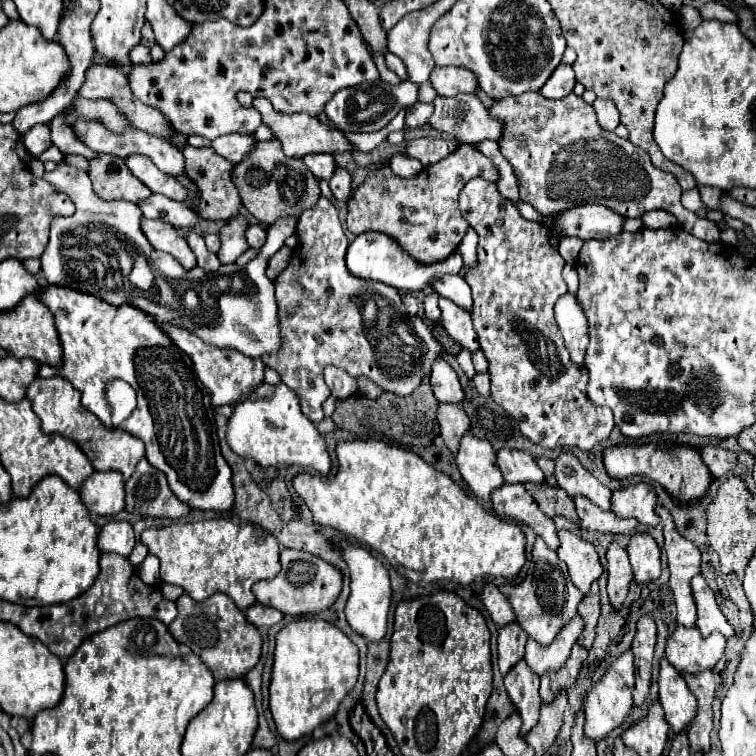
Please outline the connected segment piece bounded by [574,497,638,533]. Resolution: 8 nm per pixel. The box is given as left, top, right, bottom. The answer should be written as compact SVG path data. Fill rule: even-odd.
M576 497L574 505L576 505L576 515L580 519L582 529L588 529L588 531L632 533L634 527L638 525L636 519L620 519L616 513L602 511L590 499L584 499L584 497Z

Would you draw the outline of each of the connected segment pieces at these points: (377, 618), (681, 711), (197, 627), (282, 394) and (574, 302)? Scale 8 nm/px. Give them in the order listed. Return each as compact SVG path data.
M338 541L338 551L346 565L350 567L350 597L346 603L346 619L352 625L356 633L366 637L368 641L380 641L386 635L386 625L388 625L388 609L390 609L390 579L386 567L364 547L348 543L348 541Z
M666 657L660 661L658 673L658 687L660 687L660 703L664 707L664 719L674 733L688 729L694 715L696 715L696 699L688 689L684 677L668 663Z
M184 593L176 599L176 607L178 615L168 625L172 637L188 645L206 663L216 681L242 677L258 663L262 637L258 629L244 619L244 611L240 611L228 595L214 593L206 601L194 601L188 593Z
M260 383L260 387L256 387L256 391L252 391L246 401L236 403L232 417L228 419L226 439L234 453L240 457L250 457L262 467L300 465L304 469L314 469L320 475L328 475L330 471L330 455L326 451L324 437L302 413L298 395L284 383Z
M564 293L554 305L554 313L572 361L584 365L584 353L588 347L588 333L586 333L588 325L584 311L580 311L580 303L576 295Z

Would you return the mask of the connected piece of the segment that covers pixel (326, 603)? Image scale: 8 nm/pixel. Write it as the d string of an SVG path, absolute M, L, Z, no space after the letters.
M284 549L280 553L280 563L282 563L282 571L274 579L264 579L252 585L252 593L256 595L258 603L272 605L284 615L294 615L294 617L314 615L334 605L342 589L342 573L334 565L326 563L324 559L312 553L304 553L298 549Z

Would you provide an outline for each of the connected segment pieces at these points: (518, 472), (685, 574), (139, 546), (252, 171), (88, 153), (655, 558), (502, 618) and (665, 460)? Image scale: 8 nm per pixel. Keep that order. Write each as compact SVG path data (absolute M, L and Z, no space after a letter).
M496 451L498 467L504 475L506 483L542 483L544 473L536 465L534 457L526 451Z
M662 503L656 505L656 513L664 523L664 547L670 565L670 589L674 591L674 601L678 609L678 621L684 627L696 625L696 605L692 597L690 579L700 573L700 549L682 537L672 521L672 515Z
M138 541L138 543L136 543L136 547L134 547L134 551L130 553L128 561L130 561L134 567L138 567L146 555L148 555L148 547L144 547L144 543L140 543L140 541Z
M258 141L256 151L246 155L232 169L232 181L240 193L242 205L264 225L272 225L278 217L296 215L300 217L304 209L312 207L320 197L318 179L304 167L302 159L292 159L282 153L278 141Z
M60 113L52 123L50 123L50 131L52 131L52 143L62 151L62 153L68 153L68 155L82 155L86 159L92 159L96 153L88 147L84 147L82 141L78 141L78 137L74 135L72 127L66 125L64 121L64 115L66 113Z
M636 533L626 547L638 583L656 581L660 575L660 547L648 533Z
M488 583L484 587L484 593L482 593L482 601L490 613L490 617L494 619L496 625L506 625L510 621L514 621L514 611L512 611L512 605L508 603L508 599L498 591L498 587L494 583Z
M646 443L646 445L612 445L602 451L604 467L610 477L628 479L634 475L648 477L658 481L674 499L680 503L688 503L692 499L700 499L706 495L712 475L702 461L698 449L688 445L660 445L660 443Z

